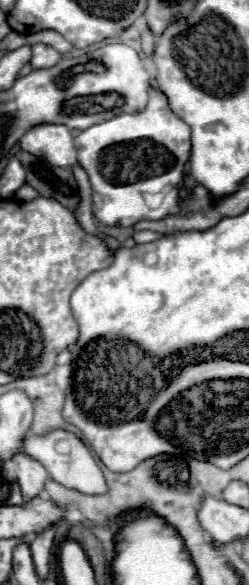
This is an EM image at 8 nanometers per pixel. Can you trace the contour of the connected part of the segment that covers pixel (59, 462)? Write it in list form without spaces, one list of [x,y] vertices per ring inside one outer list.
[[[51,430],[49,434],[43,434],[43,436],[27,436],[23,440],[23,452],[39,460],[47,468],[49,476],[67,488],[75,488],[83,494],[105,494],[107,492],[107,484],[105,484],[101,468],[95,464],[89,448],[73,432]]]

